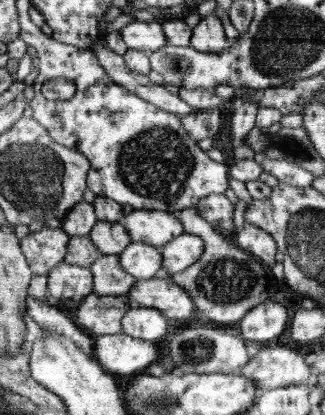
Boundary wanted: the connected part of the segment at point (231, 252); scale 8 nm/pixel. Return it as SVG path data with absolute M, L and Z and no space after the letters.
M196 207L184 209L176 213L182 220L183 226L190 234L199 235L206 244L206 252L194 265L178 274L170 274L168 277L175 283L179 283L191 295L196 304L199 317L214 322L234 322L236 326L244 316L256 306L263 304L268 298L266 294L266 268L254 255L237 248L234 244L226 242L220 232L201 214Z

